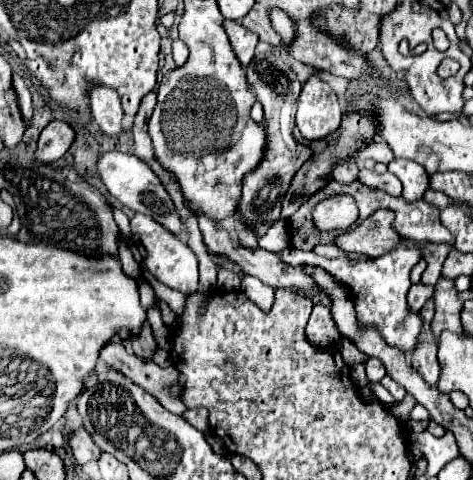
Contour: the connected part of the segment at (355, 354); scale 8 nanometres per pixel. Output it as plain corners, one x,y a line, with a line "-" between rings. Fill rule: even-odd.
346,338
341,340
339,351
344,362
349,366
365,363
369,359
369,357
363,354
352,341

